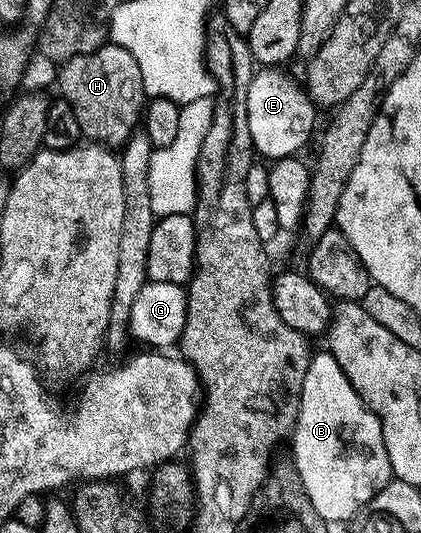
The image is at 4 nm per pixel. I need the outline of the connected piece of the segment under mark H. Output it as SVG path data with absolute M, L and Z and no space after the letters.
M107 42L92 54L80 54L57 69L57 95L71 107L87 141L118 150L139 127L144 115L140 69L128 50Z

